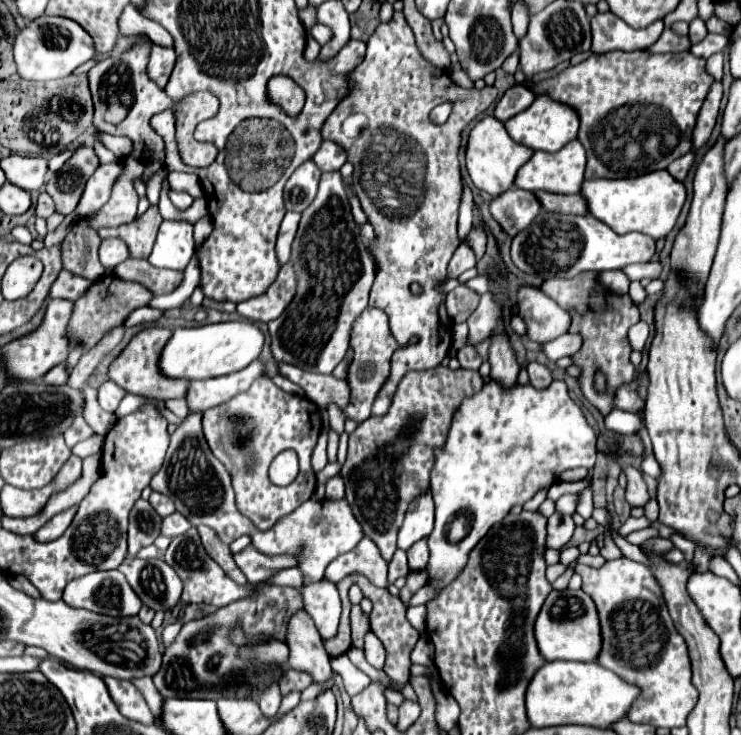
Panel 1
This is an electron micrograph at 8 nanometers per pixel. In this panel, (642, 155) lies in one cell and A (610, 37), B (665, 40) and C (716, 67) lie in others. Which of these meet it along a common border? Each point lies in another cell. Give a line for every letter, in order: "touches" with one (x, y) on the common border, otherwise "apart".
A: touches (618, 50)
B: touches (666, 52)
C: touches (708, 72)

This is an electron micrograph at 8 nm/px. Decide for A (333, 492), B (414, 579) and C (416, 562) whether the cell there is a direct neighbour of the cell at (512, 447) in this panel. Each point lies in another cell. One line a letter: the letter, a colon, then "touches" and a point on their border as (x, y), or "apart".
A: apart
B: touches (421, 586)
C: touches (428, 551)

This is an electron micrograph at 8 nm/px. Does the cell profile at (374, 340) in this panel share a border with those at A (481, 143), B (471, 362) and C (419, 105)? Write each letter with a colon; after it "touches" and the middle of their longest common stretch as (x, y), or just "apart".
A: apart
B: apart
C: touches (392, 353)

